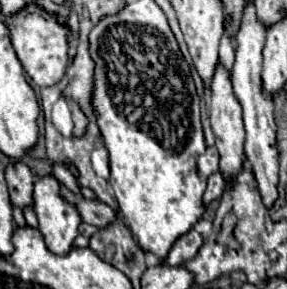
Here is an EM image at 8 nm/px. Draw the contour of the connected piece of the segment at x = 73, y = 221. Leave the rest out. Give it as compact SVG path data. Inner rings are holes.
M53 174L35 178L33 188L33 210L47 248L55 254L67 254L81 224L75 204L61 196L61 184Z

